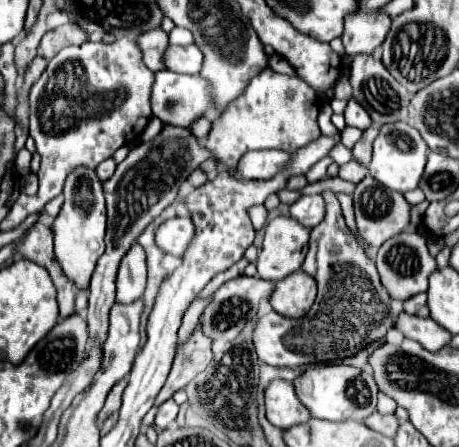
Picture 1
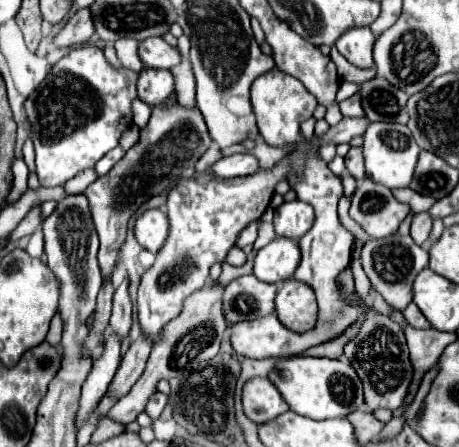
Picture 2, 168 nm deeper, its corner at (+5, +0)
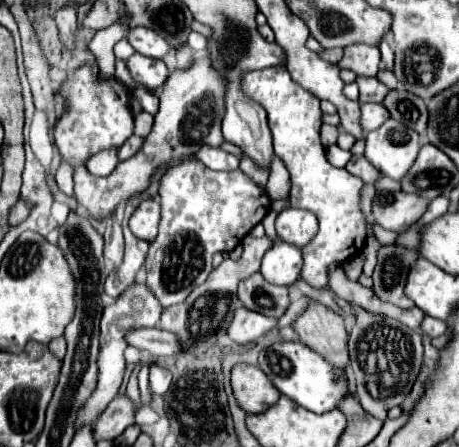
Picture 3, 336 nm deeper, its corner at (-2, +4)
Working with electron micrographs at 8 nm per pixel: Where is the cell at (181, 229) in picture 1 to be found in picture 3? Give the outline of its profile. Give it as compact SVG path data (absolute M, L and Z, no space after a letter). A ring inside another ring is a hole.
M153 199L141 201L129 219L129 229L133 231L135 237L151 241L157 235L157 225L159 225L159 203Z

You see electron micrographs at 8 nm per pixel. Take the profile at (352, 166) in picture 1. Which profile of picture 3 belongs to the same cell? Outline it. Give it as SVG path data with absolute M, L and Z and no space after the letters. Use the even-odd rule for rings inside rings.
M365 185L363 191L361 191L361 207L363 207L363 213L367 215L369 221L371 219L371 203L373 203L373 197L375 197L375 187L373 185Z

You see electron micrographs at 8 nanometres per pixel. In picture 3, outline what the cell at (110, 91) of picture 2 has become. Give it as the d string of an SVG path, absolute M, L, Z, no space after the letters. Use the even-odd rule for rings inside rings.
M83 65L81 69L75 71L75 79L67 79L61 93L65 95L69 109L67 113L57 121L55 125L55 143L59 147L59 153L63 157L63 161L69 161L73 167L85 163L89 157L93 157L95 153L109 149L109 147L119 147L123 145L131 135L133 135L133 115L131 115L131 107L129 107L129 89L119 83L117 79L105 79L103 75L93 77L91 65Z

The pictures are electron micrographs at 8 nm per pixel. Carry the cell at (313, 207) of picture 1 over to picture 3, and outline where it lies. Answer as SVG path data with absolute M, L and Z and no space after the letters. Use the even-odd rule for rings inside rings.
M287 207L279 213L275 227L277 227L279 241L287 241L301 249L313 239L317 231L317 219L309 211Z

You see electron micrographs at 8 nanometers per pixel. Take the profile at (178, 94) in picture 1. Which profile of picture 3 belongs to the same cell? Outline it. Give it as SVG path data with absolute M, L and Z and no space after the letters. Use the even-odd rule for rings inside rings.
M133 53L125 63L127 63L127 69L129 69L131 77L147 89L163 87L163 83L169 77L167 65L159 59L147 59L139 53Z

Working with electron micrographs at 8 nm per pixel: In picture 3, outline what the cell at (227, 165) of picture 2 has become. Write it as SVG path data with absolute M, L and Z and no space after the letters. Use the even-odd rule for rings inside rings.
M203 147L203 151L199 151L197 159L215 171L233 171L239 167L239 159L231 153L225 153L219 147Z

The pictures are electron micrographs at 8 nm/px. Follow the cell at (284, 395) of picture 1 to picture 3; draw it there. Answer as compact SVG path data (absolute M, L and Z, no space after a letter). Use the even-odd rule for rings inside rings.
M237 363L231 369L231 389L245 413L263 413L279 399L279 391L267 375L259 367L247 363Z

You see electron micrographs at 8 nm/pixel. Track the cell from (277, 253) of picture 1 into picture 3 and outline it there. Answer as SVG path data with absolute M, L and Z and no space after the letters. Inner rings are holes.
M289 243L273 245L261 261L261 275L273 285L291 285L303 267L301 251Z

